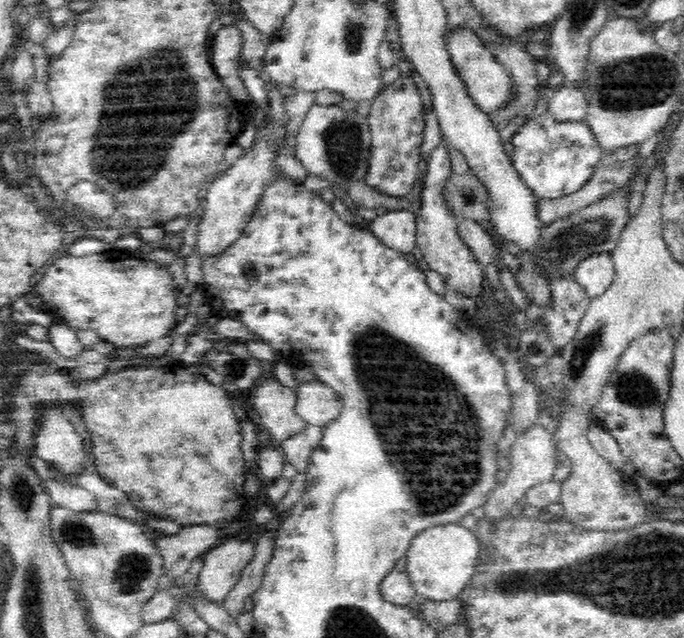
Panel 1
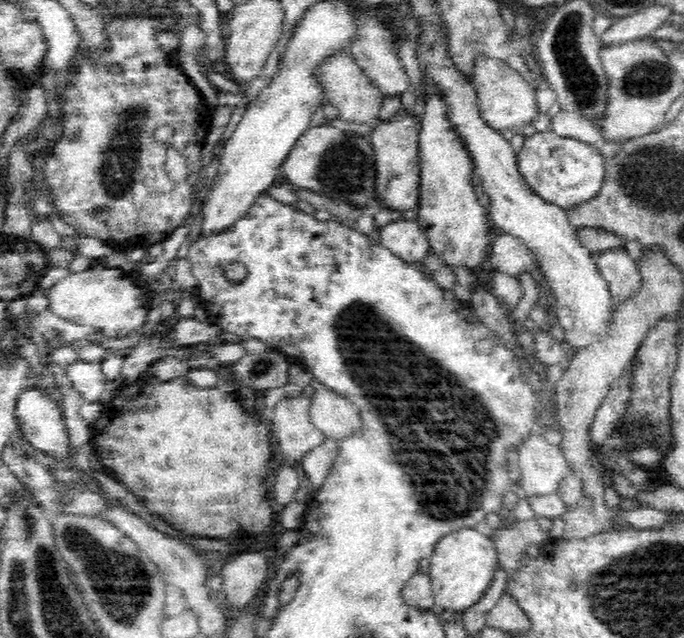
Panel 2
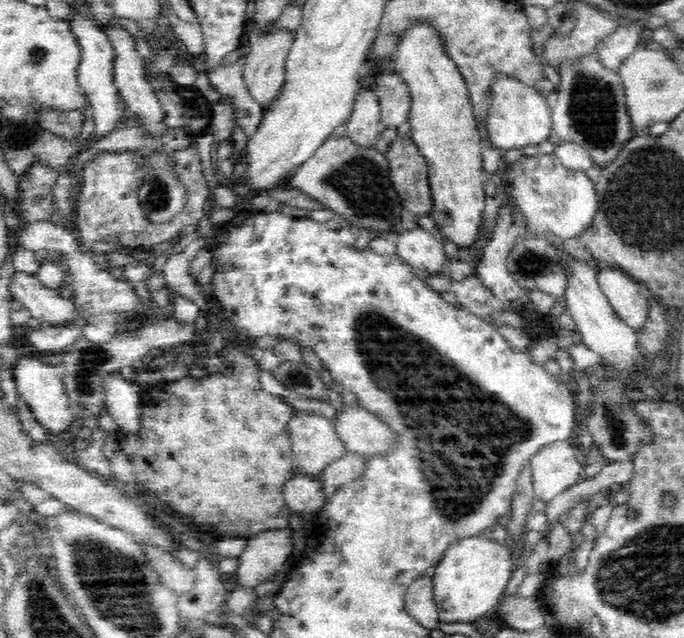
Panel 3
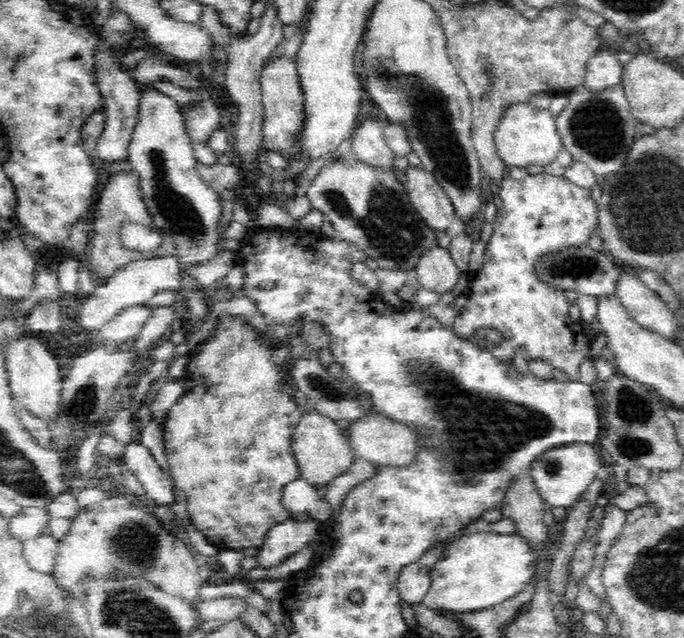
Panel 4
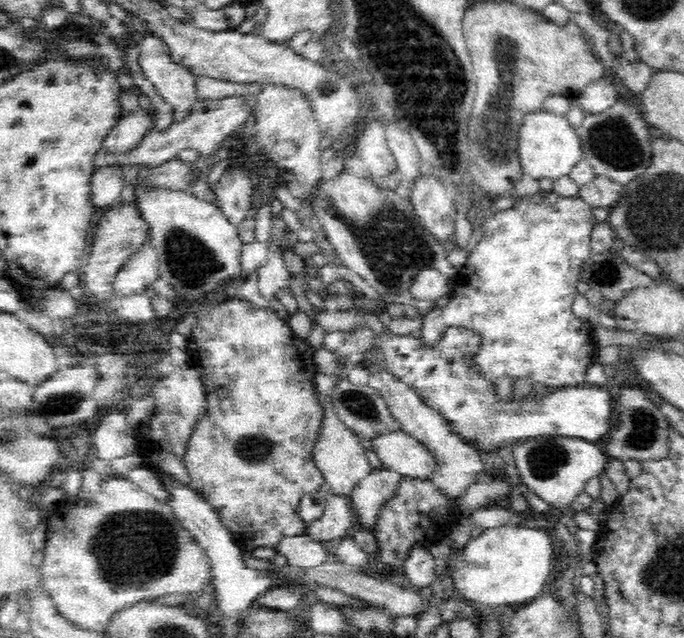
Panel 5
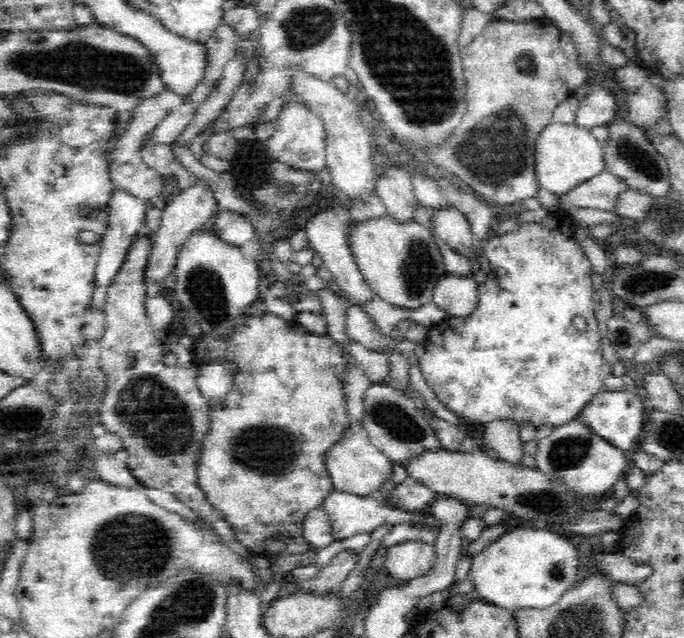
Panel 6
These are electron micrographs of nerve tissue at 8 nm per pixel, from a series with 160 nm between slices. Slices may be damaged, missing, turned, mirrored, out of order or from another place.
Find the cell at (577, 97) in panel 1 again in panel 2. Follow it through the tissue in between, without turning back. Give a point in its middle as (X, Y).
(571, 126)

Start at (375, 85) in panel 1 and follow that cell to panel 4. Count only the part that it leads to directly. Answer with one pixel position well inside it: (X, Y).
(370, 145)

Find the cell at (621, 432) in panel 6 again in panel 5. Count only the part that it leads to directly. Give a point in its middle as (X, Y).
(441, 374)

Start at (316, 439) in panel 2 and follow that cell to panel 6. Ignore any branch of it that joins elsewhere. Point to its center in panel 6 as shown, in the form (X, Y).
(358, 468)

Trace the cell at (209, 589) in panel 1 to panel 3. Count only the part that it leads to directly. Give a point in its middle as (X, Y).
(265, 556)

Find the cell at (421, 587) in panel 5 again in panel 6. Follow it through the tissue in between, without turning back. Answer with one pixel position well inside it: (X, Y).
(409, 561)

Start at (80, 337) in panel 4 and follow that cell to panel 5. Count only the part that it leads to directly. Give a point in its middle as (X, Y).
(134, 277)

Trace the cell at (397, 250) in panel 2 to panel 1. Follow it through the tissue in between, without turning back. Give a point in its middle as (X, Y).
(400, 229)

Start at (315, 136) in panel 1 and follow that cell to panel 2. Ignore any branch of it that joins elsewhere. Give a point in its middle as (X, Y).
(339, 165)

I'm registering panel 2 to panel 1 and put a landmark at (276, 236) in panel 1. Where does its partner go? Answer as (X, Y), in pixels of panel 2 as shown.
(255, 232)

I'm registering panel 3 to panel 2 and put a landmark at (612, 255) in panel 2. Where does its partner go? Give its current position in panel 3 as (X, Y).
(600, 272)

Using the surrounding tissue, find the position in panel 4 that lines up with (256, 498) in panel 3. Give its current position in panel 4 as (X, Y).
(250, 500)

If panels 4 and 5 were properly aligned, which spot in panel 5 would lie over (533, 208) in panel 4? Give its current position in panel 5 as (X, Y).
(532, 207)

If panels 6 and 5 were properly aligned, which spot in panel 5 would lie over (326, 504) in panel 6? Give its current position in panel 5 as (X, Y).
(328, 504)

